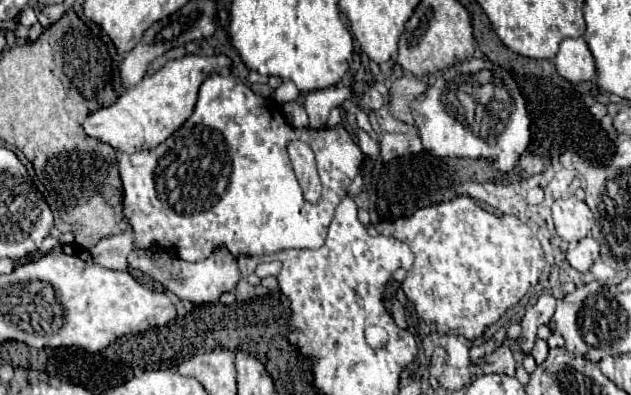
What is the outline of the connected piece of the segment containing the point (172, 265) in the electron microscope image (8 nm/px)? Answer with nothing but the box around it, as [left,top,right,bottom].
[129,248,239,304]

